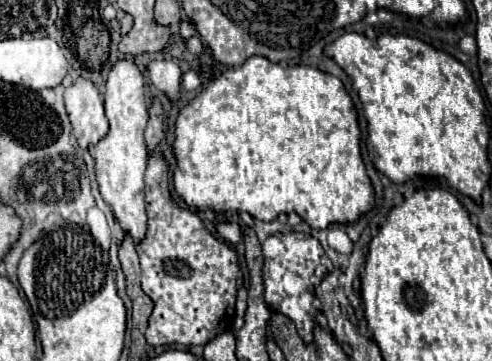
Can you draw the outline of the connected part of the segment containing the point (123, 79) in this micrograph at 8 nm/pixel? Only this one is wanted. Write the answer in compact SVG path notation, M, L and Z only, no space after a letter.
M117 59L111 67L105 83L105 111L109 119L109 131L101 143L93 147L95 173L99 181L99 191L107 205L113 209L123 231L139 243L147 231L145 213L145 193L143 177L147 167L147 149L143 141L143 131L147 125L147 103L145 103L145 79L131 59Z

